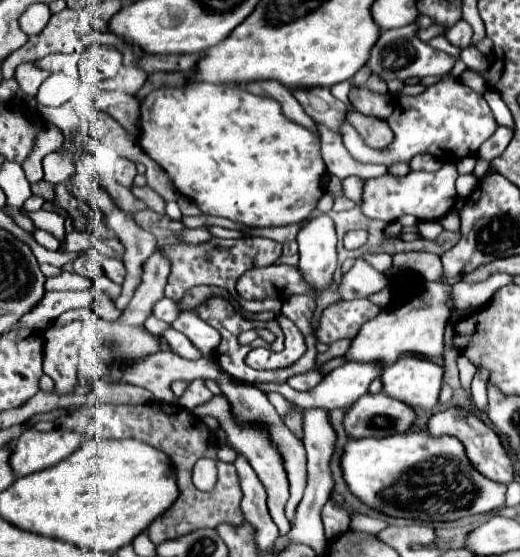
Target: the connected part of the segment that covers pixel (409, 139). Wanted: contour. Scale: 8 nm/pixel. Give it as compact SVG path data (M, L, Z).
M453 74L441 76L439 82L425 88L425 92L417 96L401 96L397 100L397 106L393 114L387 118L395 140L381 150L369 148L363 140L357 140L353 150L353 128L345 122L343 126L343 144L349 150L349 154L359 162L369 164L397 164L397 162L409 162L417 154L431 154L437 160L445 162L445 158L465 158L473 156L479 146L491 138L497 130L497 120L485 102L483 94L477 94L469 86L465 86L461 80L457 80Z

